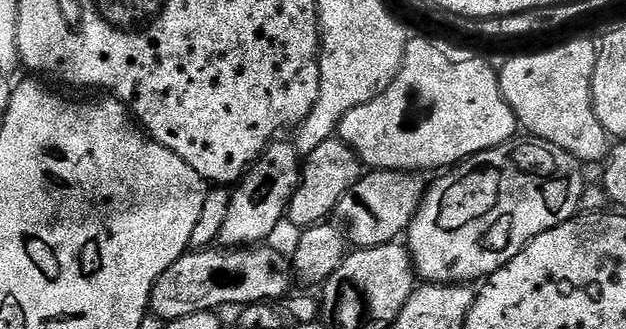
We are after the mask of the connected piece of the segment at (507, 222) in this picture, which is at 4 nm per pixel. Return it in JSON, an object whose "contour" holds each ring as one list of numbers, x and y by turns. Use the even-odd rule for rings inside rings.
{"contour":[[531,135,523,139,525,141,513,139,504,145,475,153,437,176,440,178,427,186,424,202,420,204,416,218,408,224,406,234,406,248,412,255,412,264,425,282,462,285,487,279,510,263,510,259,517,257,535,237,549,233,554,227,577,216,586,188,585,166,554,143,546,143]]}

